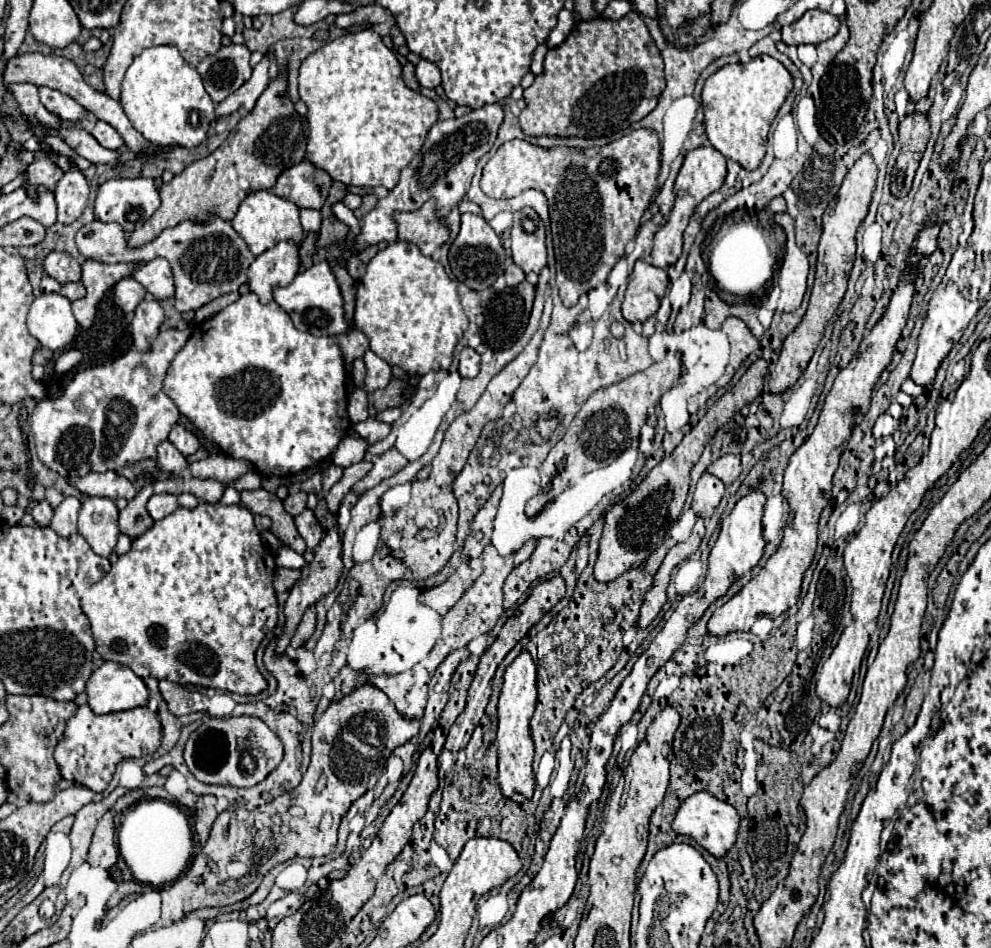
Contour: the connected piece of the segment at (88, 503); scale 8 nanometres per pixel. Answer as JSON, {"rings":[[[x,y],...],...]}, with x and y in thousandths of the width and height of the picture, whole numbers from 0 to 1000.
{"rings":[[[88,524],[82,531],[80,562],[102,588],[110,588],[118,575],[119,545],[120,538],[112,526]]]}

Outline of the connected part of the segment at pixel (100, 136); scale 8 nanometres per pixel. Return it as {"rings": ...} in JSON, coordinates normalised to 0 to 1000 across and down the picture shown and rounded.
{"rings":[[[98,128],[98,132],[96,132],[96,136],[92,138],[92,142],[94,142],[104,155],[110,155],[110,157],[120,157],[120,155],[124,155],[122,142],[120,142],[110,130],[106,130],[106,128]]]}

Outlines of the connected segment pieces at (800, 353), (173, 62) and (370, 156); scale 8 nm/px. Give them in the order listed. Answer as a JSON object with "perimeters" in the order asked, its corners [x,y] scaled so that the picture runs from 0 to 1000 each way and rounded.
{"perimeters":[[[[871,164],[855,182],[855,187],[849,193],[849,199],[845,204],[845,212],[832,220],[830,225],[830,244],[826,254],[826,273],[824,273],[824,288],[822,288],[822,301],[818,305],[818,315],[814,330],[810,339],[804,343],[804,347],[792,358],[786,381],[782,385],[782,391],[776,400],[776,415],[790,415],[796,408],[802,406],[802,402],[808,398],[810,389],[818,381],[830,351],[835,339],[845,330],[845,324],[853,311],[855,305],[855,292],[863,275],[863,244],[867,235],[873,231],[879,204],[883,199],[885,191],[885,174],[881,172],[879,164]]],[[[173,47],[150,50],[140,60],[136,60],[136,64],[132,66],[132,71],[128,73],[128,77],[124,81],[120,107],[126,115],[126,121],[134,130],[134,134],[148,149],[152,149],[156,153],[164,153],[164,155],[171,155],[171,153],[189,155],[189,157],[199,155],[209,145],[209,140],[213,138],[213,134],[217,130],[217,109],[211,104],[199,73],[193,66],[189,66],[189,71],[187,71],[187,62],[179,54],[179,50],[173,50]]],[[[368,31],[368,33],[360,33],[360,35],[352,35],[352,37],[344,37],[332,45],[328,45],[324,52],[316,54],[314,58],[310,58],[302,71],[302,102],[304,107],[310,109],[312,117],[310,117],[310,128],[312,128],[312,147],[310,147],[310,168],[332,182],[332,187],[336,191],[344,191],[348,195],[360,195],[360,197],[382,197],[386,195],[388,199],[397,199],[403,191],[403,180],[407,176],[411,176],[415,172],[415,168],[421,164],[421,159],[425,157],[433,136],[441,130],[443,126],[443,115],[441,115],[441,109],[425,98],[419,98],[415,96],[409,88],[407,88],[407,81],[405,81],[405,66],[401,64],[399,56],[386,45],[384,37],[378,35],[376,31]]]]}

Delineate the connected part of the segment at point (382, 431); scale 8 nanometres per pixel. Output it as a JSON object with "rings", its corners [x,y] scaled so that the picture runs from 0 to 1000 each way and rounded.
{"rings":[[[372,440],[372,442],[364,444],[364,446],[358,446],[354,453],[356,453],[362,461],[366,461],[370,467],[378,467],[378,465],[384,465],[386,461],[393,459],[395,448],[393,448],[393,446],[384,446],[384,444],[380,444],[380,442]]]}

